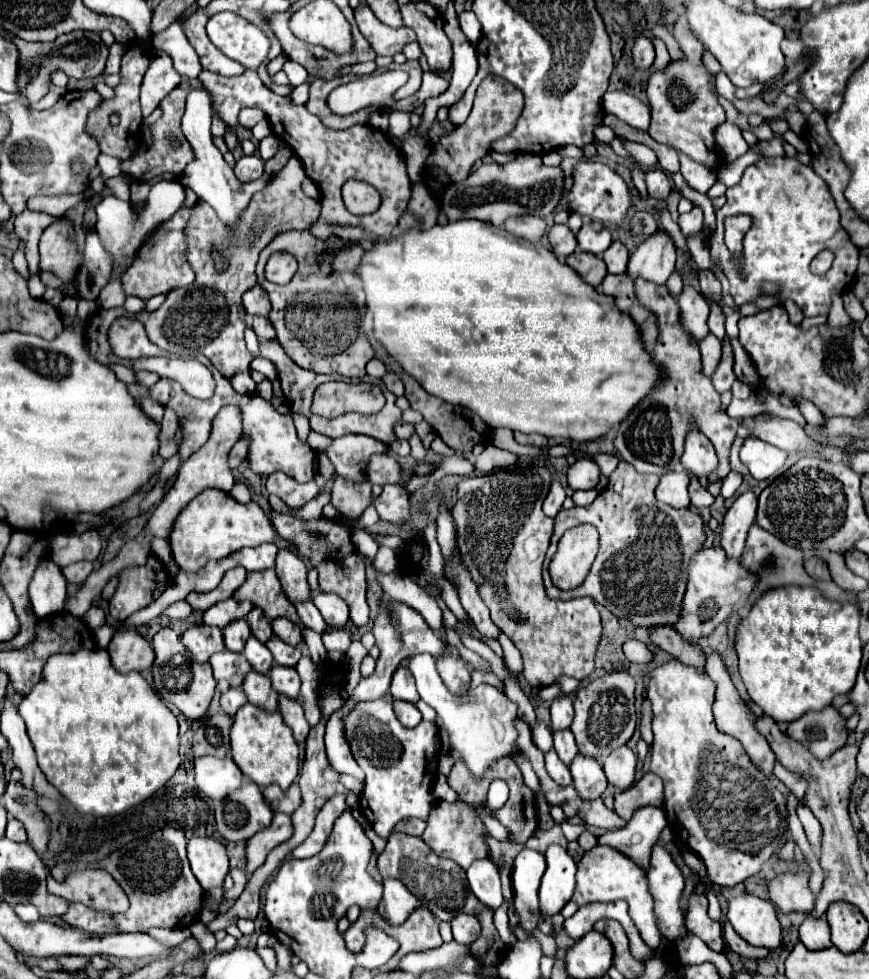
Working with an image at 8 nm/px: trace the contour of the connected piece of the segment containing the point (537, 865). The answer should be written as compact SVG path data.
M521 850L515 858L511 882L513 882L513 900L519 914L519 924L525 930L533 930L539 924L539 884L545 874L545 856L537 850Z

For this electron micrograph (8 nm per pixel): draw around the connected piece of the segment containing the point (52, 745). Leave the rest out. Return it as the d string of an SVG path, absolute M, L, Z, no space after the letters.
M79 650L73 654L53 654L43 670L43 678L41 682L37 682L33 686L33 690L23 698L23 702L17 706L19 716L25 720L27 726L27 734L31 738L31 744L37 752L37 760L39 760L39 768L43 770L43 774L47 776L47 780L59 788L59 792L75 806L75 810L83 812L83 814L91 814L95 818L109 818L109 816L117 816L123 814L125 810L137 806L139 802L147 800L149 796L153 796L159 788L163 788L169 778L175 774L175 770L179 768L179 726L177 726L177 718L173 716L173 712L159 700L157 692L151 688L150 684L139 674L139 672L129 672L129 674L119 674L113 670L111 662L109 662L109 654L107 650Z

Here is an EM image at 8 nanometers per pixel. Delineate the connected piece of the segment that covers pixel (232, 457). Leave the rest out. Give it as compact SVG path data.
M241 438L229 452L229 466L235 468L239 466L241 462L247 460L249 440L247 438Z

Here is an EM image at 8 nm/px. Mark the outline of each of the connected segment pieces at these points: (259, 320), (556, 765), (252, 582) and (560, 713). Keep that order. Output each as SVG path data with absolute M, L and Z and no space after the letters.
M253 316L253 330L259 338L267 338L267 340L275 338L275 330L273 330L269 318L265 318L265 316Z
M549 750L549 752L545 754L545 768L547 768L549 776L551 776L555 782L559 782L559 784L563 784L563 786L571 784L569 768L559 760L559 756L557 756L555 750Z
M275 570L247 572L247 580L233 592L233 598L235 600L249 600L249 602L253 602L257 608L263 610L263 614L269 620L285 616L291 622L299 624L297 610L287 600L287 596L283 594Z
M559 696L551 704L551 730L567 730L573 722L573 700L571 696Z

